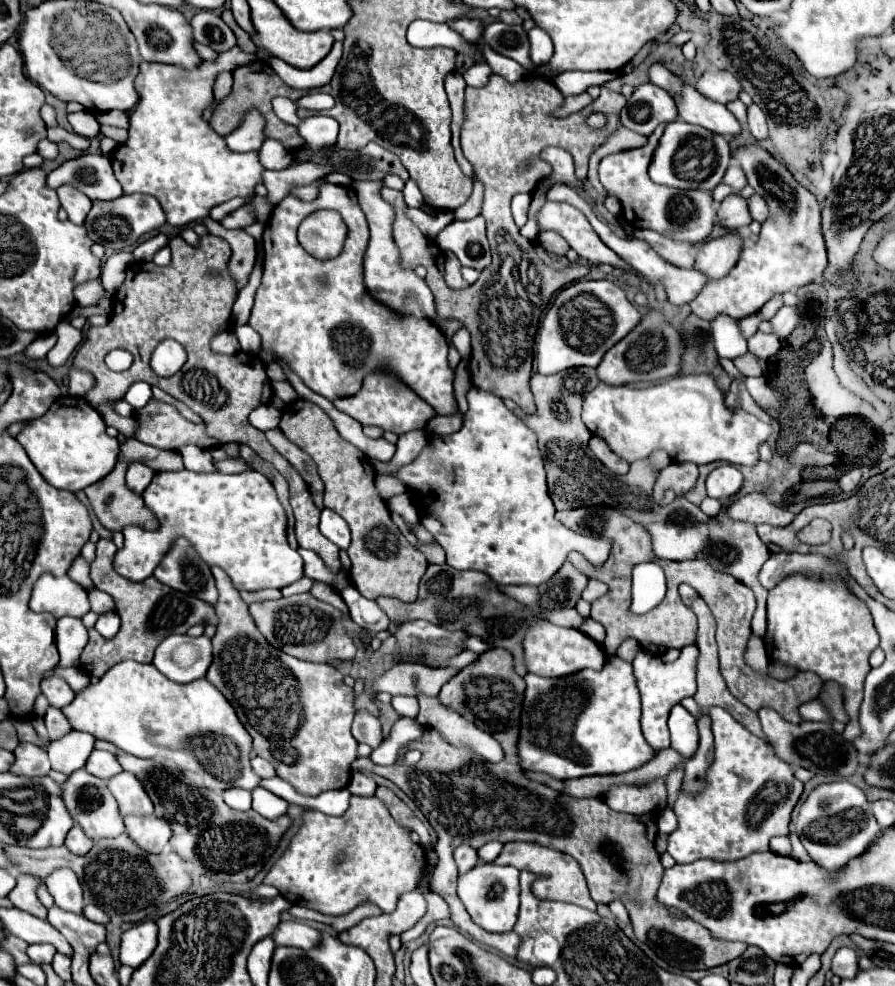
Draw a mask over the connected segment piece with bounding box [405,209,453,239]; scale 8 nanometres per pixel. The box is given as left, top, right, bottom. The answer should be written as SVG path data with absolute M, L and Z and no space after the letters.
M407 209L405 211L407 217L425 233L425 237L435 239L437 233L449 223L453 221L453 211L439 211L437 217L429 217L427 213L423 213L421 209Z

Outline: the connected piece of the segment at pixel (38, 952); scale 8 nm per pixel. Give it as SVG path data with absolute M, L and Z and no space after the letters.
M29 945L27 947L27 955L29 955L31 963L43 965L43 963L49 963L53 959L55 947L53 945Z

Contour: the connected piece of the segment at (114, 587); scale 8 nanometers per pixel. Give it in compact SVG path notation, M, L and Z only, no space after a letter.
M99 539L97 543L97 557L91 563L91 579L97 589L109 593L115 599L115 611L121 615L121 629L113 639L103 639L94 629L88 630L89 639L81 657L79 667L83 667L89 675L103 677L113 665L125 659L133 659L137 663L151 663L155 647L169 637L169 633L187 633L193 625L215 625L215 609L207 605L205 601L199 601L197 597L173 591L171 587L159 583L155 577L145 579L145 583L133 583L125 577L121 577L113 567L113 557L117 553L117 547L111 539Z

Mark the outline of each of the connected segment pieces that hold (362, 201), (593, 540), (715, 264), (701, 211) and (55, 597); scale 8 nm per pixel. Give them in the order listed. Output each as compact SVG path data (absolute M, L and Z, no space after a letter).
M353 181L353 187L359 197L359 205L369 221L369 229L371 229L371 241L369 241L369 249L365 253L365 285L367 285L367 289L373 293L373 297L377 297L381 303L389 305L395 311L411 313L415 317L433 319L433 315L435 315L433 293L429 291L425 281L419 279L413 271L405 271L399 267L399 251L391 237L391 225L393 225L395 213L381 199L383 181Z
M471 387L469 393L467 393L467 401L469 401L469 409L467 413L463 415L463 427L457 431L457 433L451 433L451 435L437 435L437 433L429 433L429 441L427 445L421 449L419 457L409 463L409 465L403 465L399 467L395 473L391 473L395 479L399 479L413 495L415 499L415 505L417 509L423 513L423 527L433 533L433 519L441 523L441 535L433 535L435 541L445 549L447 553L447 565L455 567L455 569L473 569L473 571L481 571L485 575L489 575L497 585L541 585L545 581L549 581L553 577L553 573L563 565L565 557L571 553L571 551L577 551L581 553L591 565L603 565L609 557L609 551L611 551L611 541L603 535L585 535L585 533L577 533L577 531L571 531L567 529L565 525L561 525L557 519L555 519L555 507L553 507L553 501L549 499L549 493L547 493L547 483L545 483L545 469L543 469L543 457L537 449L537 437L531 429L525 427L525 423L515 417L499 397L483 391L483 389L475 389Z
M725 233L719 239L711 239L699 249L693 269L709 277L709 281L723 279L739 261L741 247L743 241L737 233Z
M659 125L655 133L649 137L647 145L639 149L629 149L629 151L621 151L621 153L605 157L599 165L599 181L607 189L609 195L619 199L625 221L633 225L635 229L651 229L673 241L701 243L709 237L715 225L717 213L713 209L711 195L655 185L647 175L647 167L651 163L655 147L658 146L659 137L663 135L663 129L665 125Z
M47 573L33 585L29 607L39 613L47 611L57 619L65 615L83 617L91 609L87 591L81 585L73 583L67 575L53 577Z

